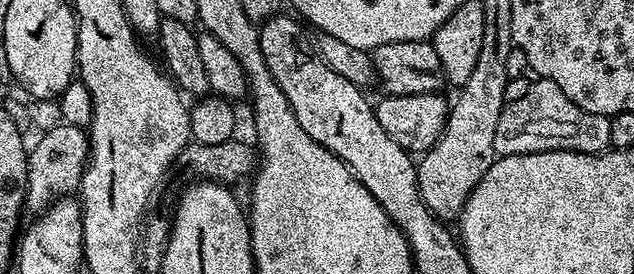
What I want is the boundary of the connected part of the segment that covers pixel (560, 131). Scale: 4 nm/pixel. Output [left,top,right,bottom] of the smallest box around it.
[495,78,611,155]

